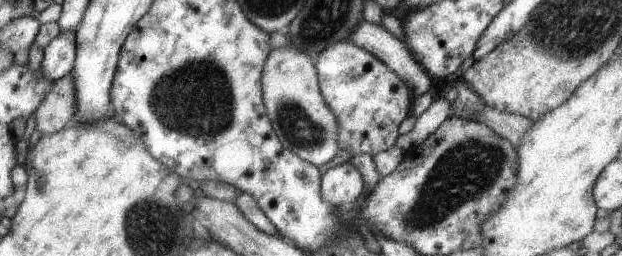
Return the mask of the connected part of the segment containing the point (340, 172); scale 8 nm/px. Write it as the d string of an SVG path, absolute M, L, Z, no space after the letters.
M340 162L320 176L321 198L331 206L348 207L363 190L361 174L350 162Z

